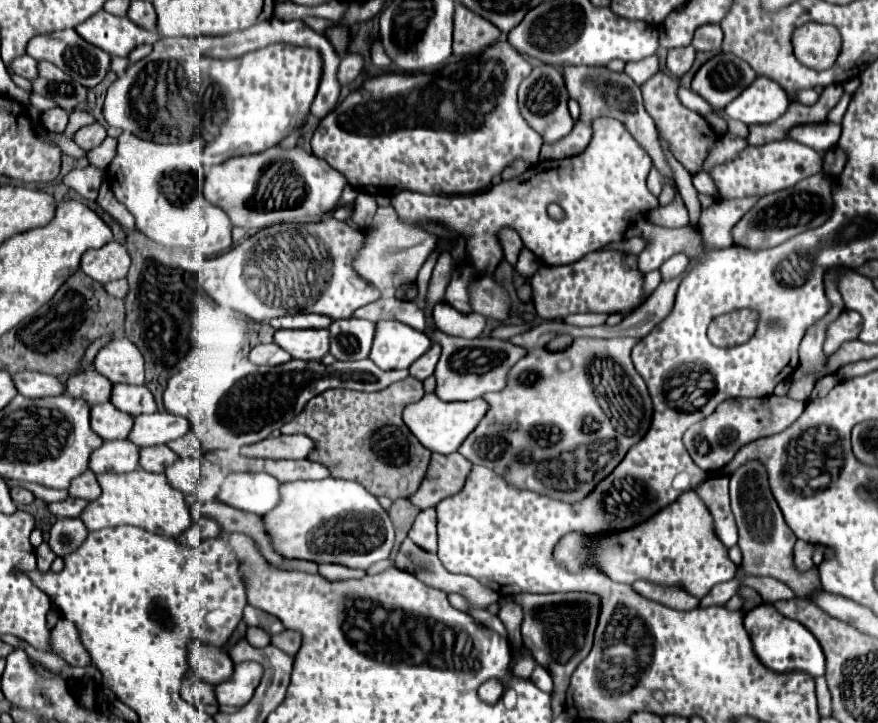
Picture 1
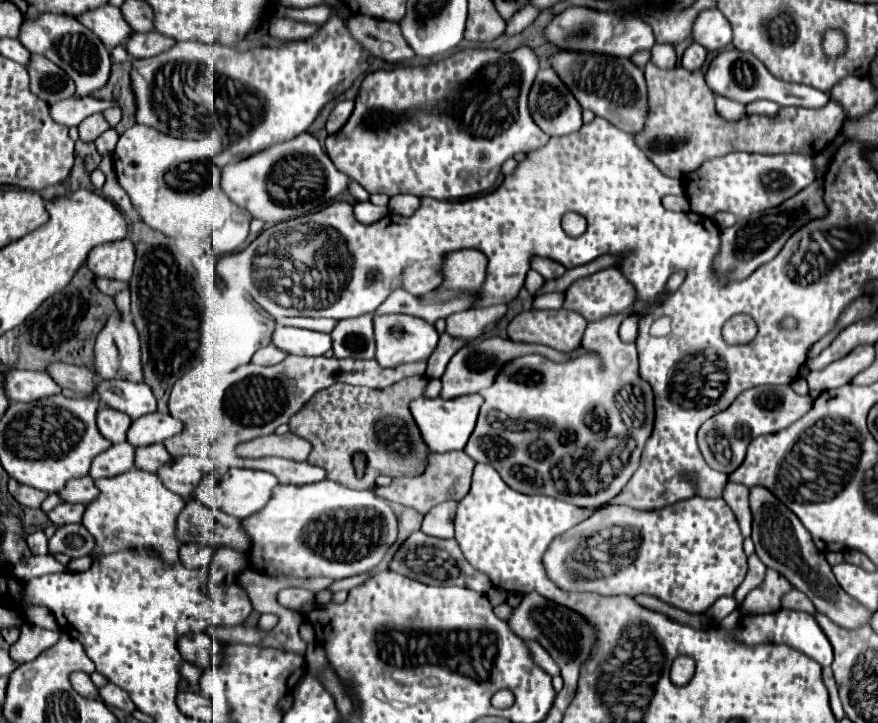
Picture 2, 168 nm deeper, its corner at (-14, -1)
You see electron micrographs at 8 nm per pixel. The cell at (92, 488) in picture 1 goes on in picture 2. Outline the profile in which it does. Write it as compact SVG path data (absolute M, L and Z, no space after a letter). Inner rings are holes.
M88 475L68 481L64 485L64 489L58 491L62 501L66 501L66 503L82 503L82 505L88 505L92 499L96 499L96 493L98 493L96 485Z

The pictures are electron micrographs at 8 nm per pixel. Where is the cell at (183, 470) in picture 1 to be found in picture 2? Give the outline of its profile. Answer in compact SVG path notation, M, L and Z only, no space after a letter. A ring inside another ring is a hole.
M184 455L184 457L174 457L168 463L164 463L164 467L160 467L156 475L164 483L164 487L184 497L184 495L194 495L194 489L198 487L200 479L208 475L210 471L212 471L210 459Z

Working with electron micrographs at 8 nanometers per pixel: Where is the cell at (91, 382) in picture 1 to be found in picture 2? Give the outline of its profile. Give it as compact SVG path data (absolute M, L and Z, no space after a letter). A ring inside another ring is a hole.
M50 363L46 367L46 373L62 387L62 389L72 389L82 395L96 395L96 373L88 367L78 367L78 365L68 365L68 363Z

